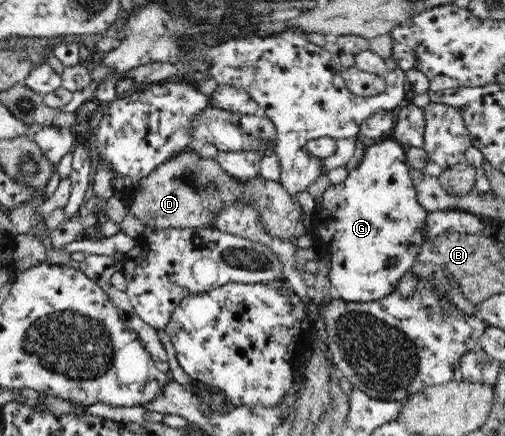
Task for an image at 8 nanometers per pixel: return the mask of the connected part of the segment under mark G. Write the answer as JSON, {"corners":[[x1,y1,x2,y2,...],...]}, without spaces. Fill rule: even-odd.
{"corners":[[391,137,366,146,361,162,348,173,344,182,328,187,321,204,312,212,314,225,331,234,315,241,322,255,331,258,329,279,335,295,344,303,368,303,391,296,399,288,400,280,411,272,416,256,426,242,424,222,428,212,418,202,406,150,402,143]]}

